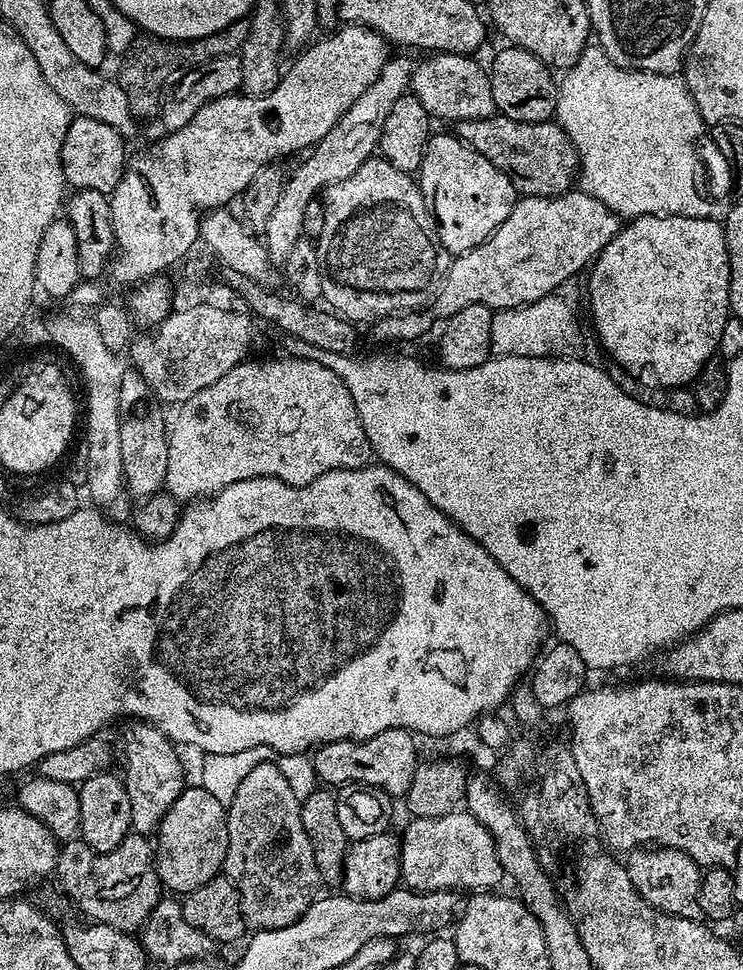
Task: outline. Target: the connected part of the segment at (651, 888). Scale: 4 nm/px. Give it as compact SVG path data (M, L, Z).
M653 847L651 850L636 850L627 857L626 867L630 882L642 894L647 904L653 904L659 912L681 916L690 920L700 920L700 877L702 869L684 852L673 848Z

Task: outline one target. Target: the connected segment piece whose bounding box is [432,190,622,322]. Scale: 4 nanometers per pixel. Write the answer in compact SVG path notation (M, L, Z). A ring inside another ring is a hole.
M569 190L559 196L525 196L517 199L506 222L502 222L502 226L498 226L498 230L494 230L486 242L474 246L468 252L459 253L453 259L448 272L442 277L442 287L435 293L437 296L432 304L432 312L440 322L444 322L449 316L458 314L458 310L475 304L499 310L538 302L538 298L553 295L559 289L556 287L566 283L571 276L578 275L580 271L583 273L600 255L600 251L616 237L621 227L621 217L602 206L598 198L579 190Z

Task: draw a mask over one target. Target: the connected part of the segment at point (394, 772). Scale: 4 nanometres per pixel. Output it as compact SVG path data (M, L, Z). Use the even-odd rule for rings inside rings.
M406 728L382 730L368 740L335 740L319 745L311 753L310 759L316 771L317 781L324 786L347 786L358 784L387 792L389 797L407 797L410 782L414 782L417 737Z

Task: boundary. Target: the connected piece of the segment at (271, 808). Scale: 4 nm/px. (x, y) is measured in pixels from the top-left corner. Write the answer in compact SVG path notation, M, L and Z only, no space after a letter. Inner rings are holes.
M265 761L243 778L227 809L228 845L222 872L238 890L245 921L256 930L290 926L317 899L316 884L321 883L302 824L300 800L277 763Z

